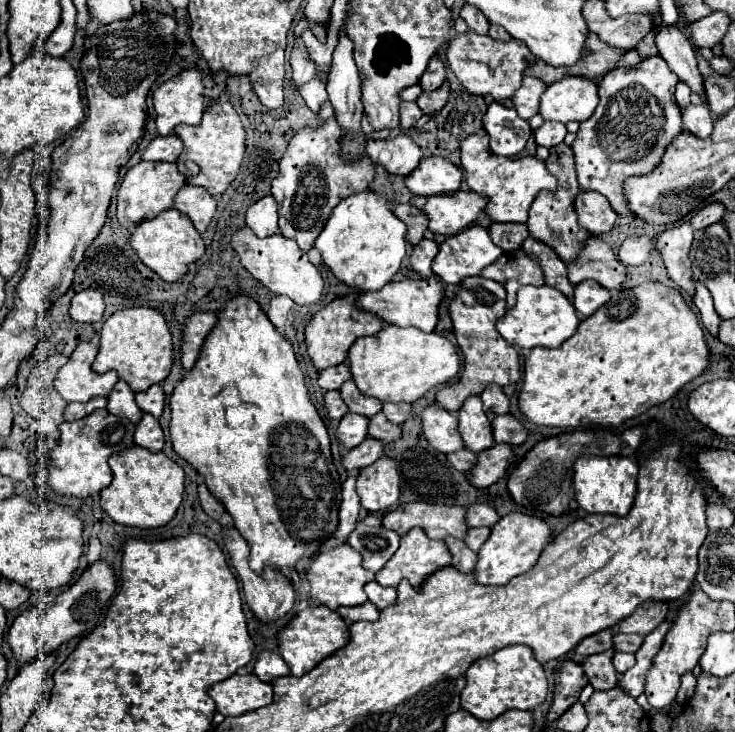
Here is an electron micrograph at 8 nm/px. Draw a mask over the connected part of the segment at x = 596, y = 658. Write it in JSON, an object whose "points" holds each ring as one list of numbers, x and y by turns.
{"points":[[613,651,591,655,583,661,583,671,595,691,607,691,617,685,617,671,613,669]]}

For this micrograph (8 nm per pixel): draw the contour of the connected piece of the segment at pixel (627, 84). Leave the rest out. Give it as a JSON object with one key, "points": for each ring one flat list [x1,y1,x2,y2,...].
{"points":[[659,55,643,59,633,67,619,67,601,81,599,105,595,113,579,125,571,143,577,165,579,189,605,195,615,213,637,221,629,213,623,195,623,181,633,175,645,175,655,169,669,141,681,133,681,113,675,101,677,75]]}

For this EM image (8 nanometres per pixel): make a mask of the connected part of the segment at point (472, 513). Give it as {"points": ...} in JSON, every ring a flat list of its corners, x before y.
{"points":[[469,505,467,507,467,525,469,527,493,527,499,521,499,515,495,509,491,509,489,505]]}

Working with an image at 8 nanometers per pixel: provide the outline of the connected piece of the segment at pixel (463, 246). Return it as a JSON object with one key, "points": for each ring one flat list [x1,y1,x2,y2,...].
{"points":[[467,227,465,231,447,237,439,245,439,253,433,261,433,273,443,283,461,283,465,277,479,275,491,265,503,251,491,241,489,233,479,227]]}

